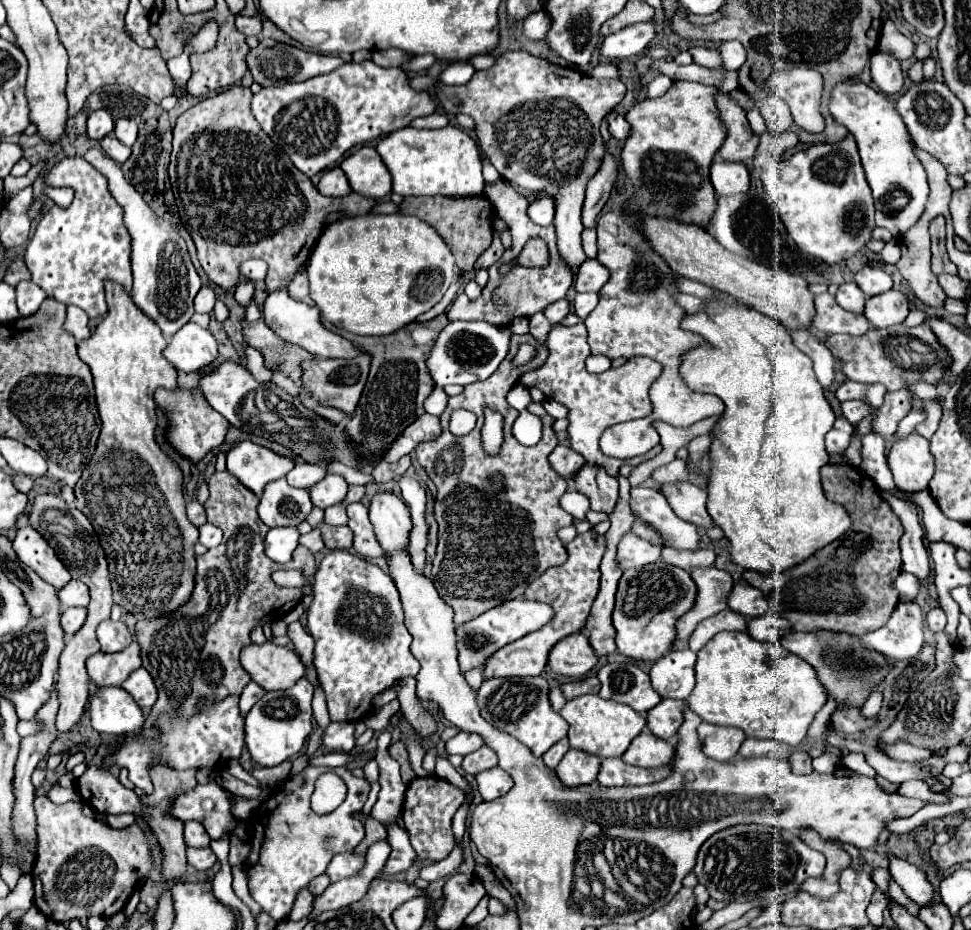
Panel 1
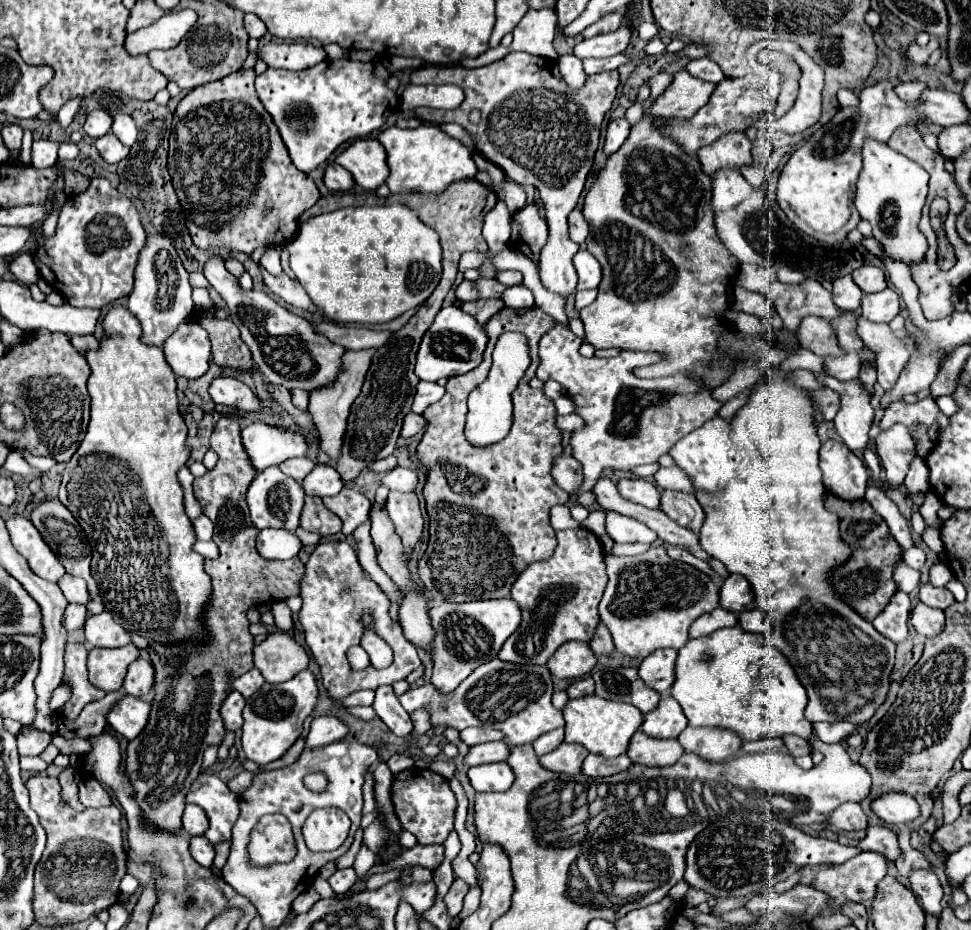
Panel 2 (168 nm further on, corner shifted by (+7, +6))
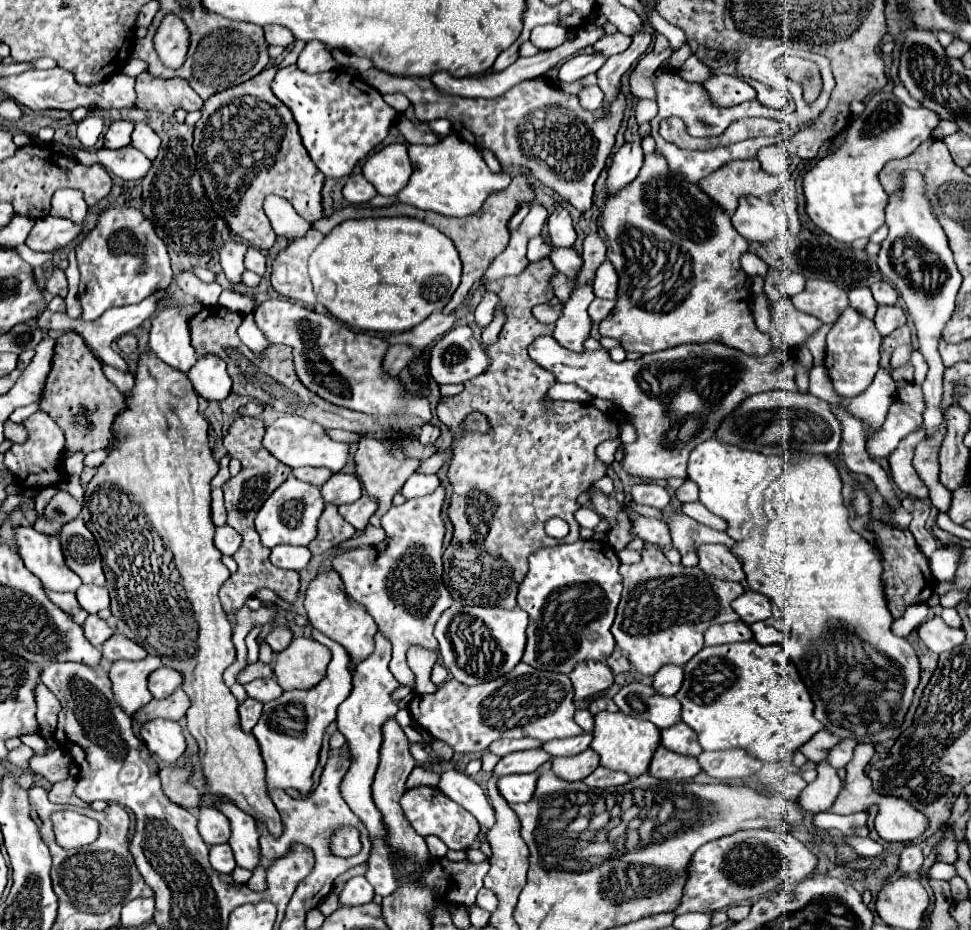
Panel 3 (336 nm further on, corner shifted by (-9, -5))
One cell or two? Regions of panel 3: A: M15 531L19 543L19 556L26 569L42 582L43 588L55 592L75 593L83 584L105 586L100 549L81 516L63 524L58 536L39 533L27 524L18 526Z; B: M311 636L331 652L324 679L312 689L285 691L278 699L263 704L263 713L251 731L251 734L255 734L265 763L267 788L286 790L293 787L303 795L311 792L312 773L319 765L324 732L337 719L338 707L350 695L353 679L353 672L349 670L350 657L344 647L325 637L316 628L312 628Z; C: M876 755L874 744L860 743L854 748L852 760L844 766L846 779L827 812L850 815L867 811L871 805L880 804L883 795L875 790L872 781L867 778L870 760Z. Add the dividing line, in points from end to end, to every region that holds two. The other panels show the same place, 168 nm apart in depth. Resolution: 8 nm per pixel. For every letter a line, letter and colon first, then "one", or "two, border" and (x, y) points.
A: two, border (58, 536), (65, 564), (79, 578), (82, 584)
B: one
C: one

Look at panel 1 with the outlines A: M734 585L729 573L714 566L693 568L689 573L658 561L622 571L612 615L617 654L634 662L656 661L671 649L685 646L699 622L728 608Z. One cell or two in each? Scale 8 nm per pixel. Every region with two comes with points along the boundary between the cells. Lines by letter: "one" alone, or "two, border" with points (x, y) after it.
A: two, border (690, 573), (696, 587), (695, 599), (693, 605), (675, 623), (672, 648)

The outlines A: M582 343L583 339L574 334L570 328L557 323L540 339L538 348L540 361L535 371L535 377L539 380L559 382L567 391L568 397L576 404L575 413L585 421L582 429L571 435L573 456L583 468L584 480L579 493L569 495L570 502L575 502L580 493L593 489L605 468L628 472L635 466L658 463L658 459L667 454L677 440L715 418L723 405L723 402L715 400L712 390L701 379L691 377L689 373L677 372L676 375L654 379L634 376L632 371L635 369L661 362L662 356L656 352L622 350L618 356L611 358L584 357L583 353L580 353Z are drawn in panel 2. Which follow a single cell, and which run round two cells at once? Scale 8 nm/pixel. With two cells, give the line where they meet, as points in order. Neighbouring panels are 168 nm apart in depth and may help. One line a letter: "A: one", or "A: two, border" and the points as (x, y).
A: one

